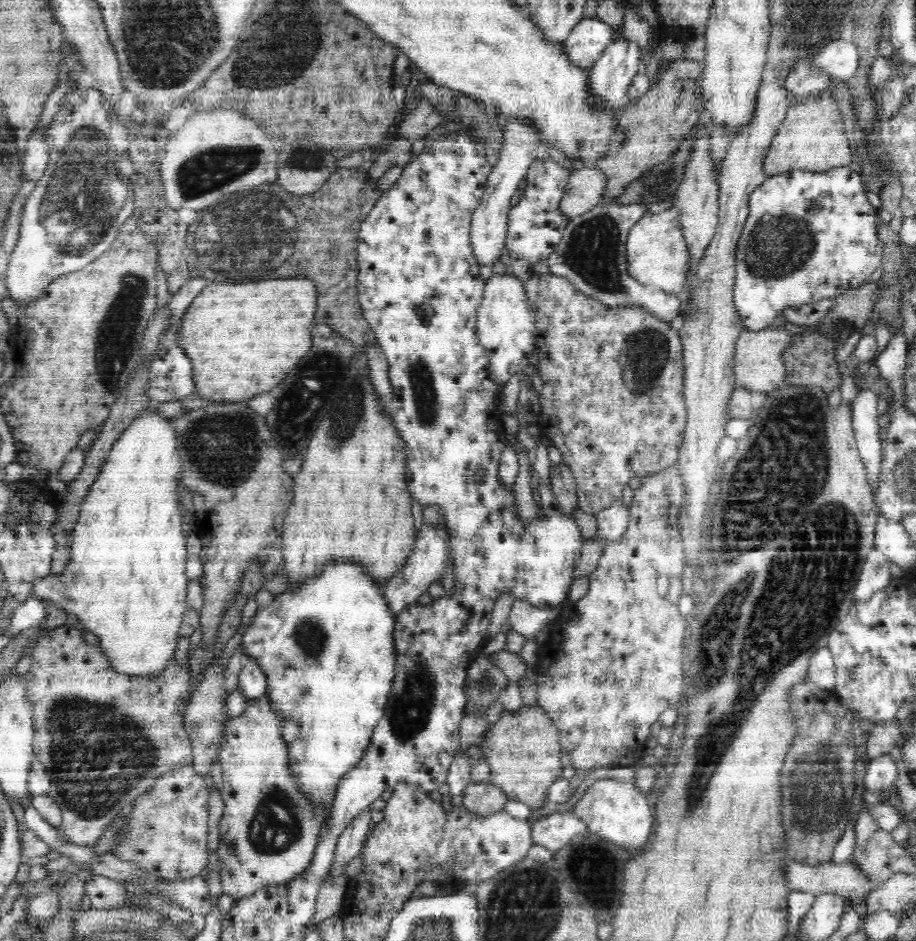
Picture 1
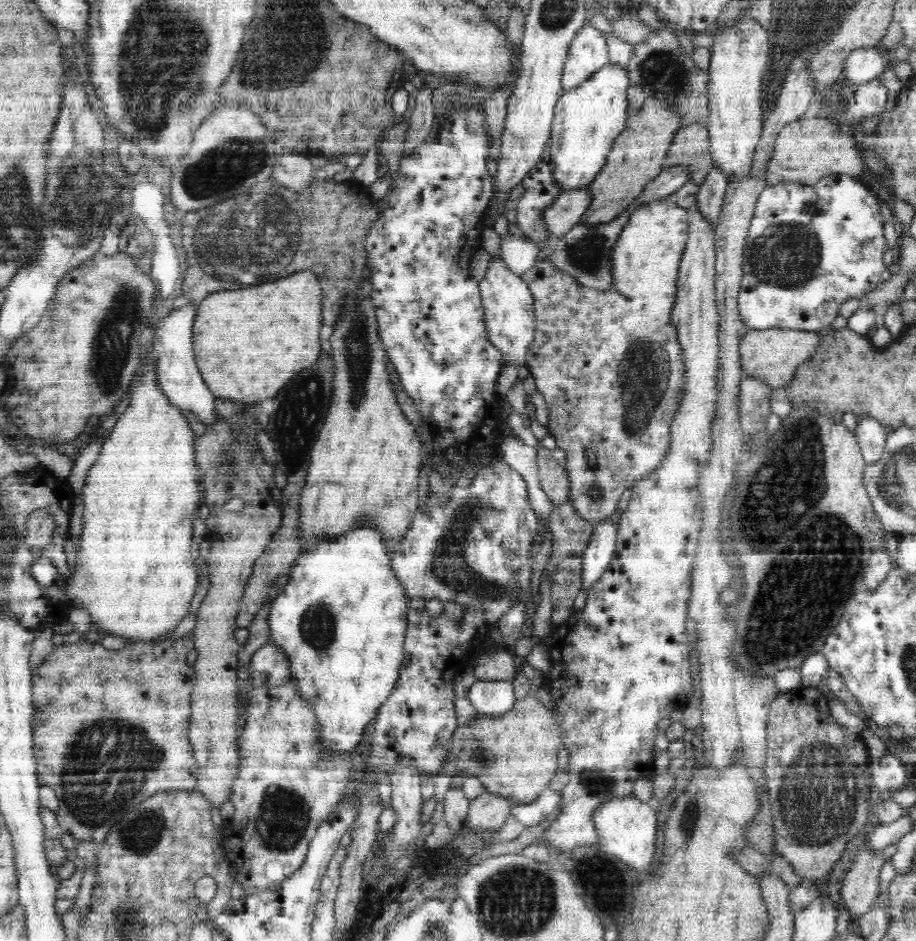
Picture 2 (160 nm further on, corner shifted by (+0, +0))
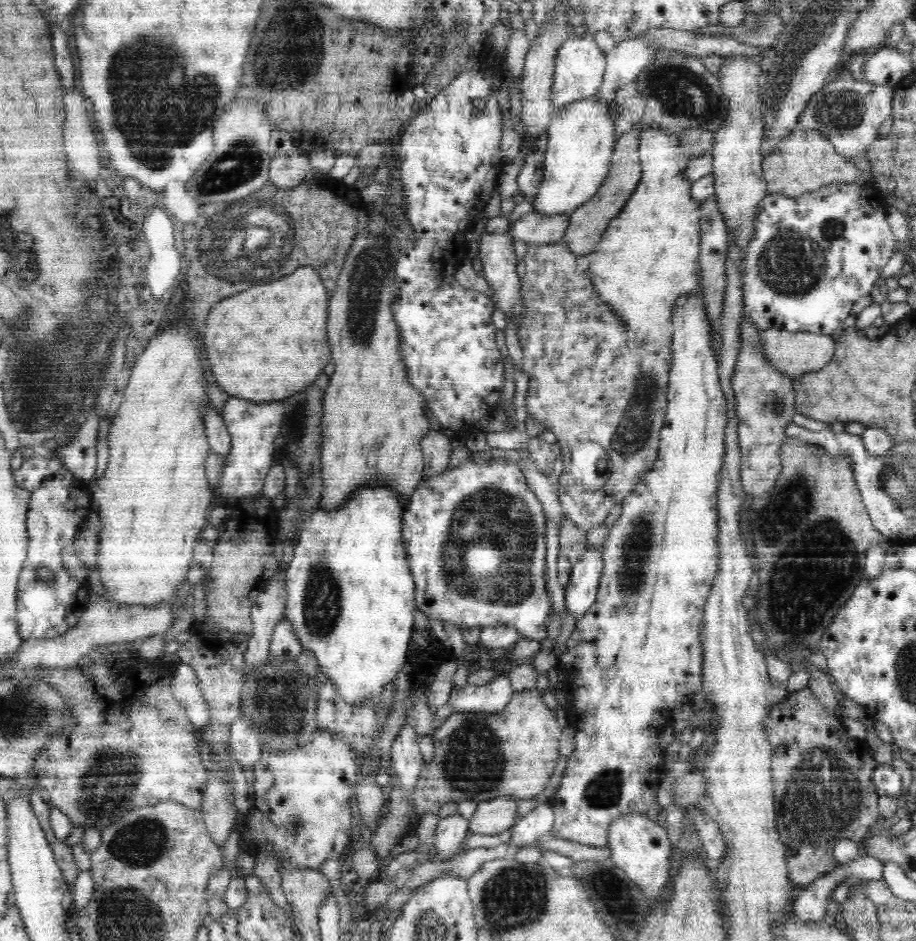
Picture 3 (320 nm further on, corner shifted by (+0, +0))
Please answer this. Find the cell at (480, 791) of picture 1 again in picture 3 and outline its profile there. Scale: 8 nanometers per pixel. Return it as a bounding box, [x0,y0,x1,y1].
[469,797,518,835]

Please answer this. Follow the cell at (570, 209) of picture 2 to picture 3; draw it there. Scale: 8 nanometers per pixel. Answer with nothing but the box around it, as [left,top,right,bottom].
[506,211,570,245]

